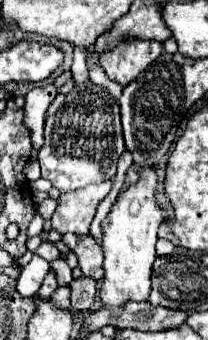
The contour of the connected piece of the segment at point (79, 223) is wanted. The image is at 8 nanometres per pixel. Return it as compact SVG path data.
M102 181L98 185L84 187L84 191L62 193L58 199L58 209L50 219L52 229L58 231L60 235L64 233L88 235L96 207L110 193L110 187L112 181Z

